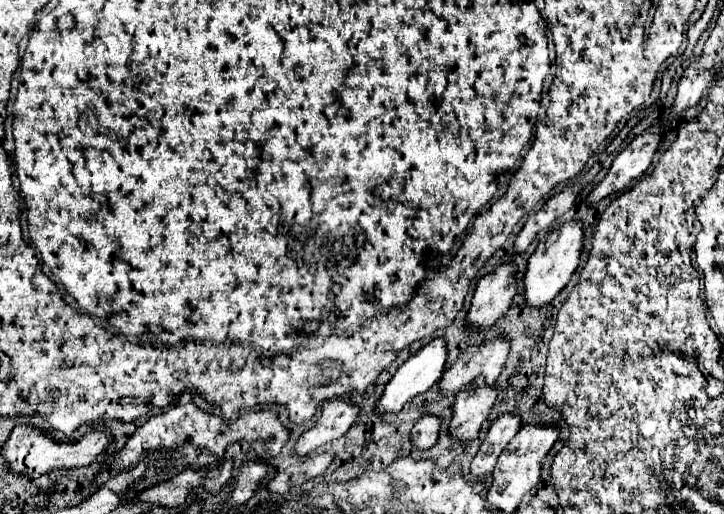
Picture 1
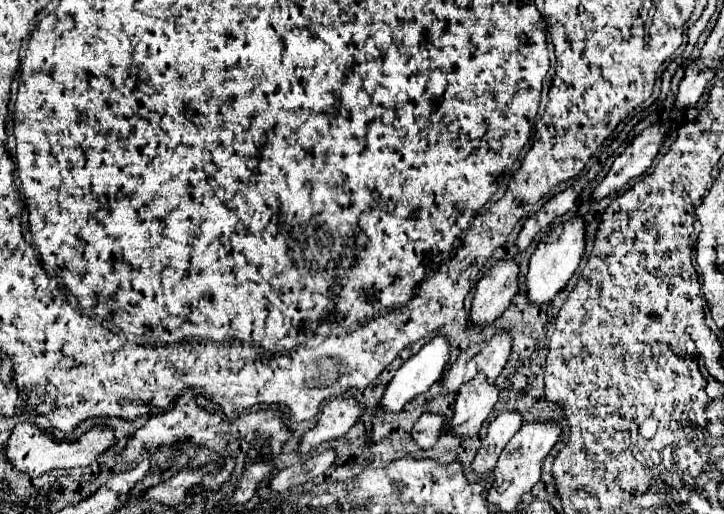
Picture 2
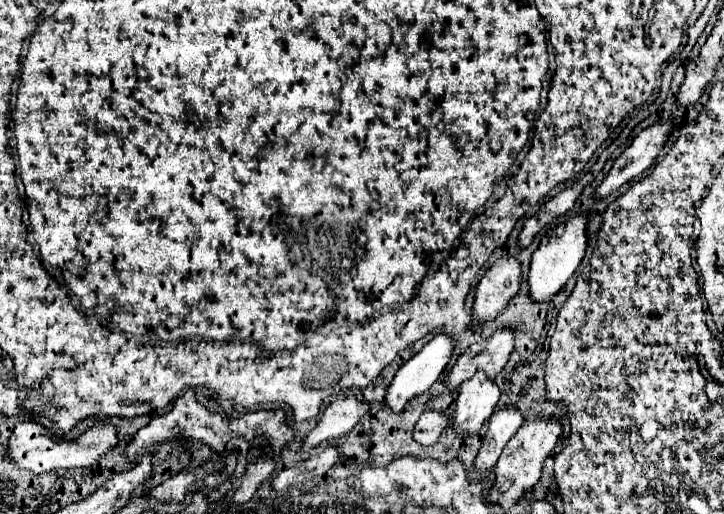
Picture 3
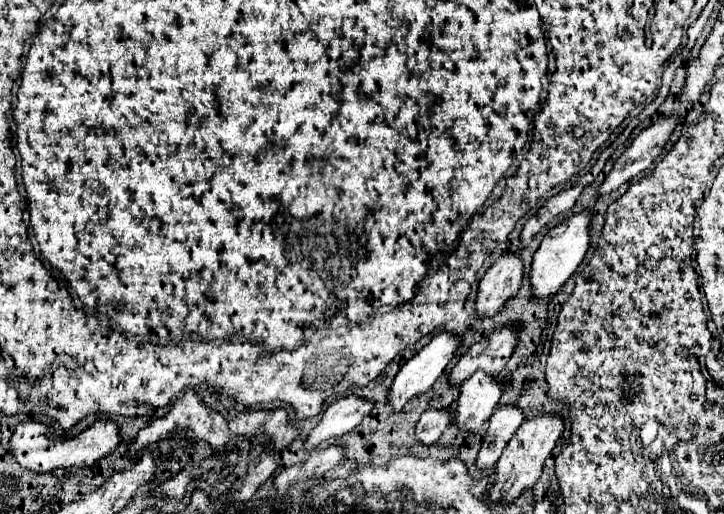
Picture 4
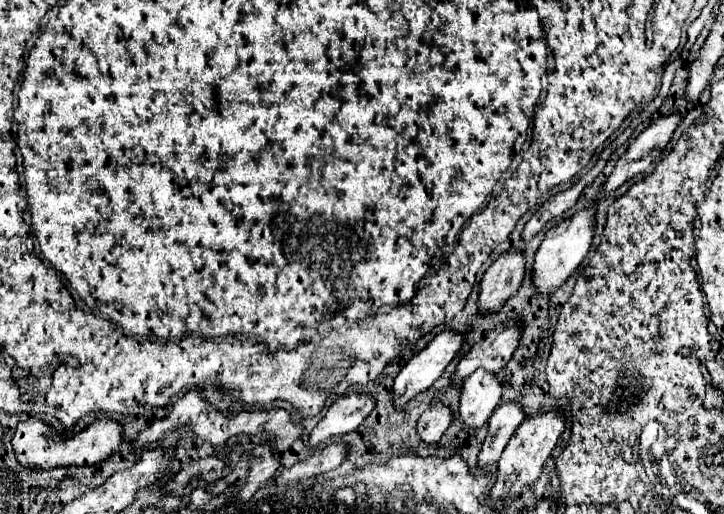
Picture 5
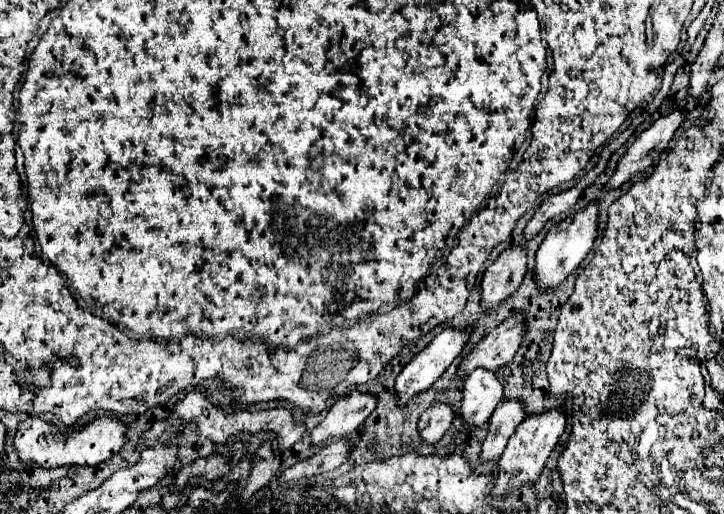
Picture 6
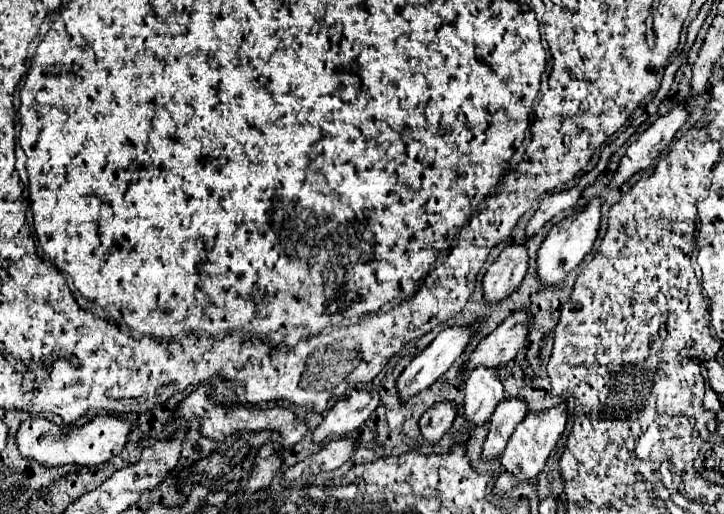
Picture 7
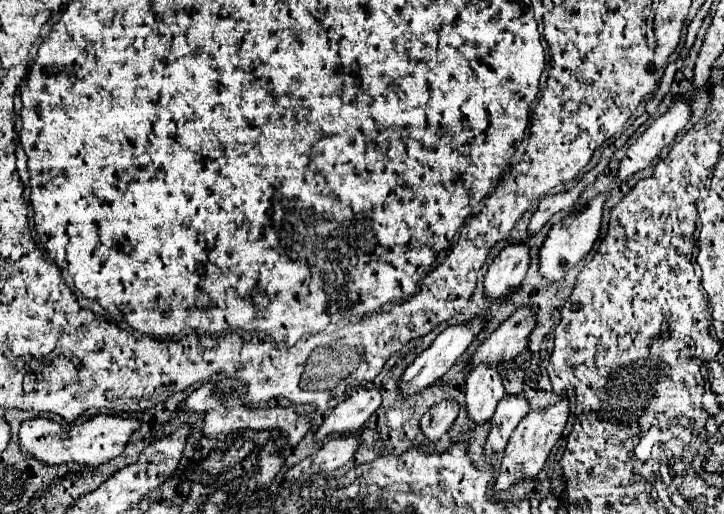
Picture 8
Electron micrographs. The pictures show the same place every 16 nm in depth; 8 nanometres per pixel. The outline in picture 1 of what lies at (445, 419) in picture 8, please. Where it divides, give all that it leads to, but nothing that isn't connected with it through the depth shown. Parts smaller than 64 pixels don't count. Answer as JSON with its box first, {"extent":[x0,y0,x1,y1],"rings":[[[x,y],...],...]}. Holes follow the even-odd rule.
{"extent":[410,416,440,450],"rings":[[[422,416],[410,434],[410,442],[418,448],[418,450],[430,450],[436,440],[438,440],[438,430],[440,430],[440,418],[436,416]]]}

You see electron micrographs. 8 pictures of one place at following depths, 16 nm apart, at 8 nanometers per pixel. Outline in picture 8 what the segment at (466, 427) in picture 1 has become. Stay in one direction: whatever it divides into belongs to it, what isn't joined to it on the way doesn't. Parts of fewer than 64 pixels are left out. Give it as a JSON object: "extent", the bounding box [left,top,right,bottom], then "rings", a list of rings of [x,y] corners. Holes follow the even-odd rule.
{"extent":[466,368,504,424],"rings":[[[474,368],[466,378],[466,414],[474,424],[492,418],[498,402],[504,398],[504,386],[496,368]]]}

